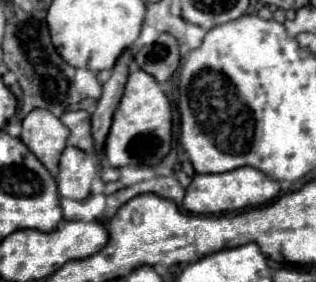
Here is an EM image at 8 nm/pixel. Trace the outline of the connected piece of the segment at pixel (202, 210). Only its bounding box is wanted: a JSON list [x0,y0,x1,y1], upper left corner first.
[184,166,280,214]

